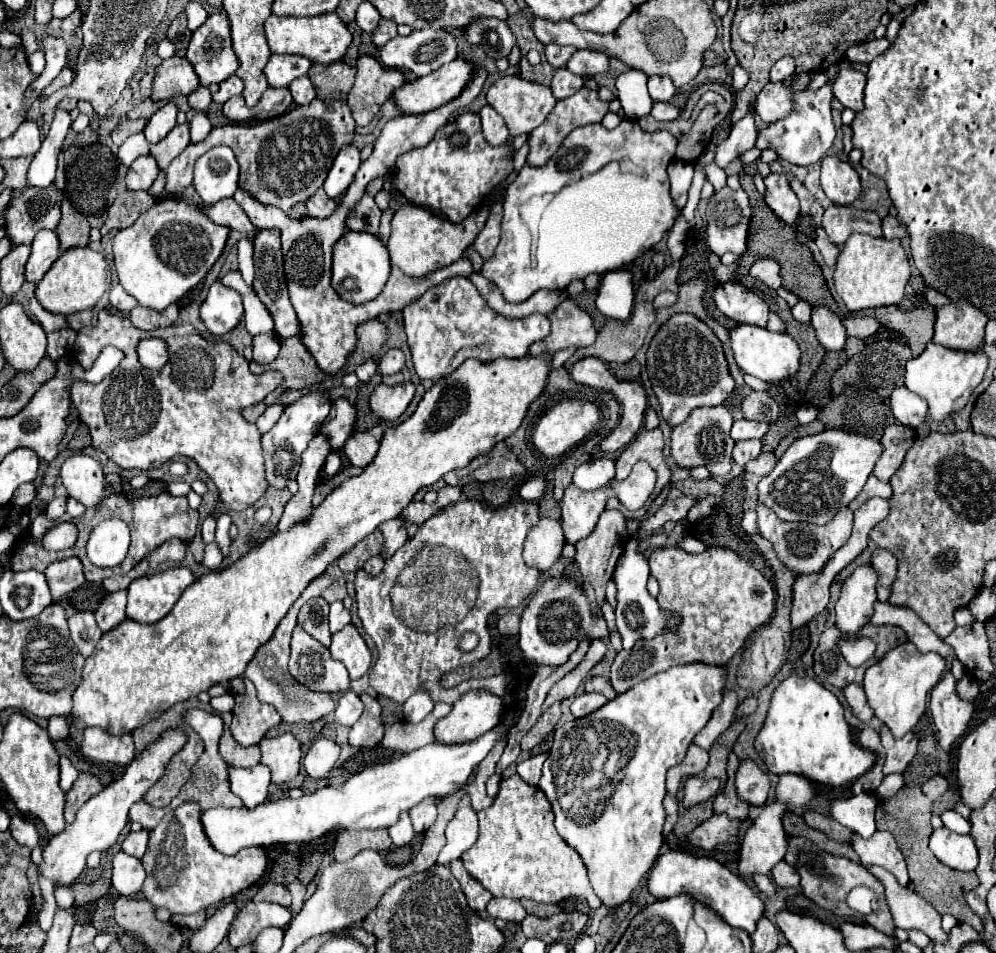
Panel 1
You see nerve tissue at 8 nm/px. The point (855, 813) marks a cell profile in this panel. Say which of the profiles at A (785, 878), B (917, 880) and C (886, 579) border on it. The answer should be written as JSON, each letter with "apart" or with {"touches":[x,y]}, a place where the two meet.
{"A":"apart","B":{"touches":[875,814]},"C":"apart"}

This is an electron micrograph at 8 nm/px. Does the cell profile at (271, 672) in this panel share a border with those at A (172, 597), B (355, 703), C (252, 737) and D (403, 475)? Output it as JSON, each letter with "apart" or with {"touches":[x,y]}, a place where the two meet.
{"A":"apart","B":{"touches":[335,706]},"C":{"touches":[261,700]},"D":{"touches":[280,622]}}

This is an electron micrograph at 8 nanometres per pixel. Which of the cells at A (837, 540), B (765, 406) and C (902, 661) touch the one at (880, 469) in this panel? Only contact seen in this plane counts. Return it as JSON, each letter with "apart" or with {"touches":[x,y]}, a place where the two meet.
{"A":"apart","B":"apart","C":"apart"}

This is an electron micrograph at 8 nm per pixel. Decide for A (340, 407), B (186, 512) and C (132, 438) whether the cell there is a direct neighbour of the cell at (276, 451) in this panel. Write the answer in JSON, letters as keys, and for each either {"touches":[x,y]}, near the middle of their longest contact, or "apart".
{"A":{"touches":[326,416]},"B":"apart","C":{"touches":[263,461]}}

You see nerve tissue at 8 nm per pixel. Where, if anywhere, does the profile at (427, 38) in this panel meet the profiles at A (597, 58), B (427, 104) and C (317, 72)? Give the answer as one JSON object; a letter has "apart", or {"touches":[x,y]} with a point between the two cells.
{"A":"apart","B":{"touches":[437,68]},"C":"apart"}

